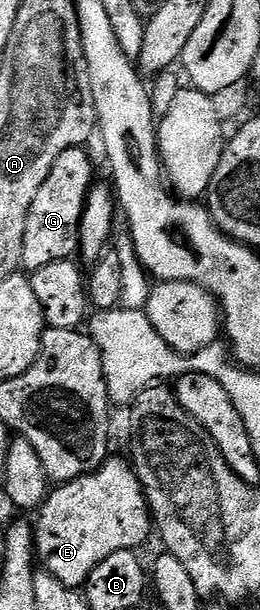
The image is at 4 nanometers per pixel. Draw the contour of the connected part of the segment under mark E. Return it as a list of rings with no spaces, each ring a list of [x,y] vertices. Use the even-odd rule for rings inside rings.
[[[107,457],[105,464],[75,482],[61,483],[51,489],[34,526],[34,549],[41,569],[56,576],[60,584],[85,587],[90,573],[112,552],[137,551],[152,538],[152,515],[146,505],[146,493],[131,463]]]

